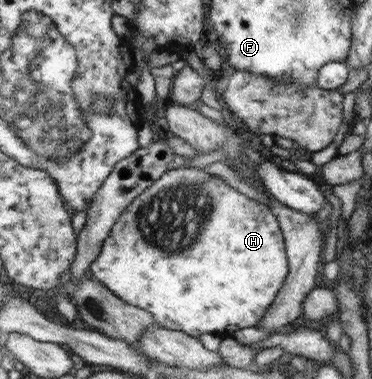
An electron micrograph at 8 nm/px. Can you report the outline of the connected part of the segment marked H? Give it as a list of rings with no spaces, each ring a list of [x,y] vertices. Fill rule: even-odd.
[[[180,168],[168,170],[158,181],[155,181],[151,187],[148,187],[132,201],[132,205],[124,210],[120,215],[118,223],[112,229],[112,235],[109,235],[103,243],[103,249],[100,256],[92,263],[91,271],[94,278],[101,281],[110,291],[121,296],[124,301],[132,305],[151,311],[156,318],[156,322],[164,328],[175,331],[184,331],[193,337],[198,335],[215,334],[222,339],[232,337],[232,333],[239,329],[254,327],[260,324],[260,319],[271,309],[280,290],[283,289],[284,282],[288,277],[288,257],[286,257],[286,239],[283,229],[279,225],[279,220],[271,207],[266,207],[242,195],[234,187],[230,187],[221,177],[216,177],[213,173],[208,173],[205,168]]]

